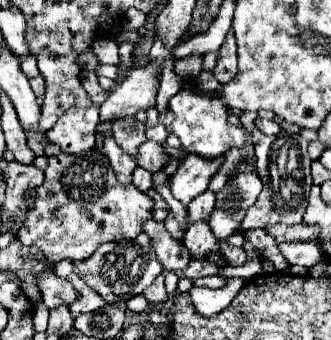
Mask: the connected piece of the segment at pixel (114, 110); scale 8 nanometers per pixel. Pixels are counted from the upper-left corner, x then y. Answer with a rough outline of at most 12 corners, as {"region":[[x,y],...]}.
{"region":[[134,68],[100,106],[100,120],[156,106],[156,70]]}

